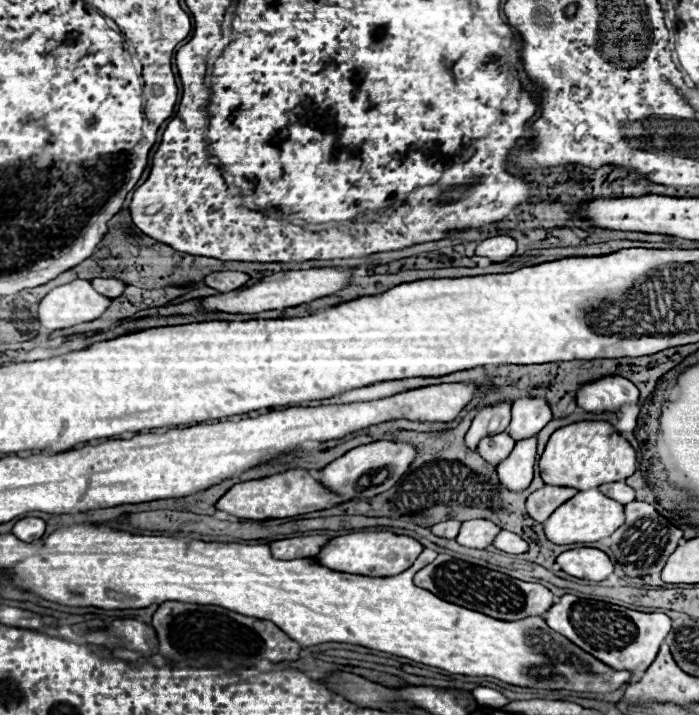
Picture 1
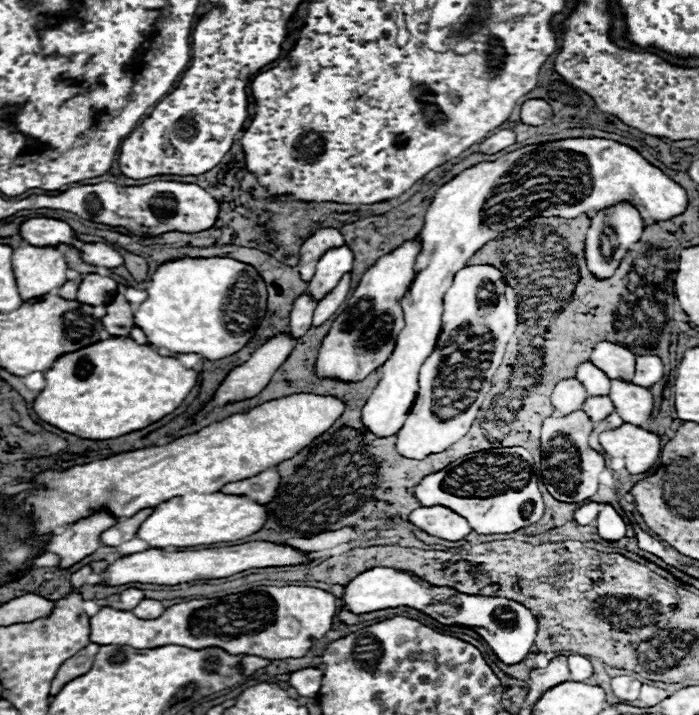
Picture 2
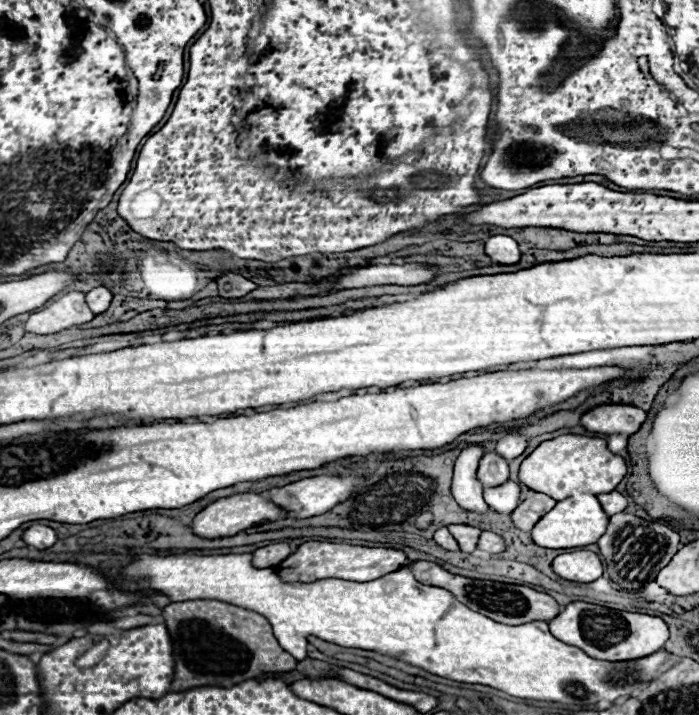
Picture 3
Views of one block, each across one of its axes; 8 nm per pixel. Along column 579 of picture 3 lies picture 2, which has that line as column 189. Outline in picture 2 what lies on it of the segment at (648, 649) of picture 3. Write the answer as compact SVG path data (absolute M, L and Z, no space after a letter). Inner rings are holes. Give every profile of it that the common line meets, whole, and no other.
M256 586L238 594L206 600L190 600L164 610L160 618L142 620L132 612L102 608L90 618L90 640L108 644L128 644L132 648L158 648L166 644L180 644L194 650L218 646L232 654L256 654L268 660L300 658L314 640L320 640L330 628L336 614L334 596L310 586ZM286 626L286 634L282 628Z

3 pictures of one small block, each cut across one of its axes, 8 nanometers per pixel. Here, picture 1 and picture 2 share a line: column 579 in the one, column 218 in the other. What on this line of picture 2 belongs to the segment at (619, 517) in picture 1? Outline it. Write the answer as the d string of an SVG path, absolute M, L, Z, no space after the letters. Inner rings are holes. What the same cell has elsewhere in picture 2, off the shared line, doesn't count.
M200 494L200 496L178 496L170 498L154 506L152 516L148 516L136 536L144 540L150 548L186 548L200 544L216 544L216 542L232 542L250 536L256 528L262 528L268 512L264 506L232 494Z

